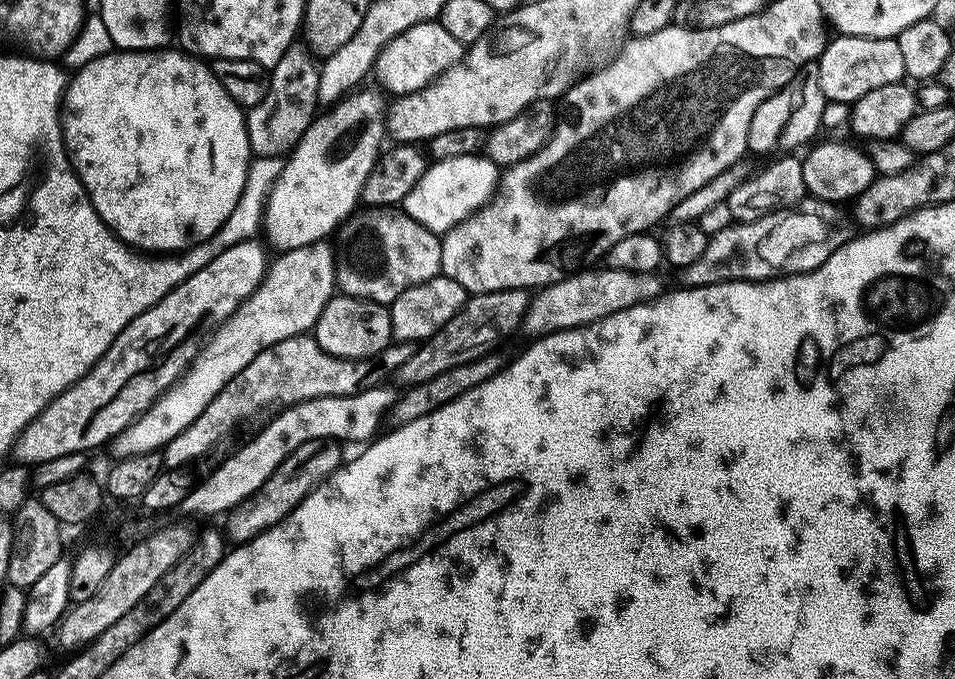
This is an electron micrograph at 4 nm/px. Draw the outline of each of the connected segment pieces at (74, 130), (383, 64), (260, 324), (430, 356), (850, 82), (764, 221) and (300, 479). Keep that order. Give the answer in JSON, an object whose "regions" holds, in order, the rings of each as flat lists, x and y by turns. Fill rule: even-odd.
{"regions":[[[113,50,105,56,94,58,81,68,75,69,76,76,67,81,62,101,62,127,64,129,64,149,68,152,68,160,76,177,82,182,94,210,102,218,107,228,136,250,147,250,152,254,179,254,185,248,193,248,195,244,206,242,230,218,230,210,238,206,238,198,242,198,242,190,246,186,248,166,254,157,248,131,244,125,245,109,226,94,222,82,212,72,211,67,203,59,183,51,121,51]],[[440,23,419,24,410,26,410,30,404,30,384,47,376,59,374,76,385,84,383,87,389,93,392,91,393,97,405,96,431,84,443,72,461,63,465,56,465,45,460,44,458,38,453,38]],[[319,240,310,246,298,246,289,252,280,252,279,255,269,263,268,272,264,276,264,281,250,294,250,298,240,309,217,327,216,331,207,337,208,345,204,349,195,353,190,367,175,382,169,383,168,387,161,391,160,395,153,399,152,403,145,407,144,411,137,415,136,419,129,422,125,428,120,429,117,436,111,437,113,457,133,456,134,454,146,454,147,452,156,454,164,448,176,435,182,434,187,427,195,421,206,406,215,396,258,354,262,354,264,348,274,346,291,336,303,336,311,333,315,329,318,318,322,310,328,305,334,293,337,291,336,283,336,261,337,253,332,253,331,243,328,240]],[[511,288,510,290,498,290,497,292,477,292,469,295,468,301,464,304,464,309,446,326,442,326,432,335,431,340,423,341,417,347,416,352,401,366,398,376,405,380,404,384,411,386,430,382,438,374,445,370,451,370,454,366,462,366,462,362,470,362,482,354,493,351,497,347,496,336,491,330,495,324,500,324,504,320,504,328,512,332,519,329,524,322,524,316,530,307,530,292,526,288]],[[841,36,829,39,818,61,818,78,825,101,851,106,862,94,882,86,899,84,905,79,902,54,895,38,870,38,869,36]],[[788,210,783,214,771,212,769,216,763,216,757,220,745,220,733,222,726,230,718,230,708,238,706,251,688,268,683,269,683,283,688,286,702,284,725,284,731,280,775,280,782,276,800,276,803,272,812,272,834,250,844,245,846,233,836,224,831,224,824,216,816,212,800,212,801,210]],[[315,440,298,446,298,450,287,456,282,466,278,466,278,470,274,470,274,474,270,474,270,478,266,478,266,482,262,482,262,486,250,494,250,498,227,513,227,539,233,545,246,544,258,534,270,530,270,526,281,524,327,476,336,475,345,459,340,448,343,447,338,440]]]}

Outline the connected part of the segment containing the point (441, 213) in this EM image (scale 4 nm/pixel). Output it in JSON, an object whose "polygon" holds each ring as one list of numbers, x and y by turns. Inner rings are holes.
{"polygon":[[484,154,429,163,414,190,406,194,402,211,404,215,414,218,414,222,426,226,426,230,443,234,483,208,492,199,501,177,501,169]]}

